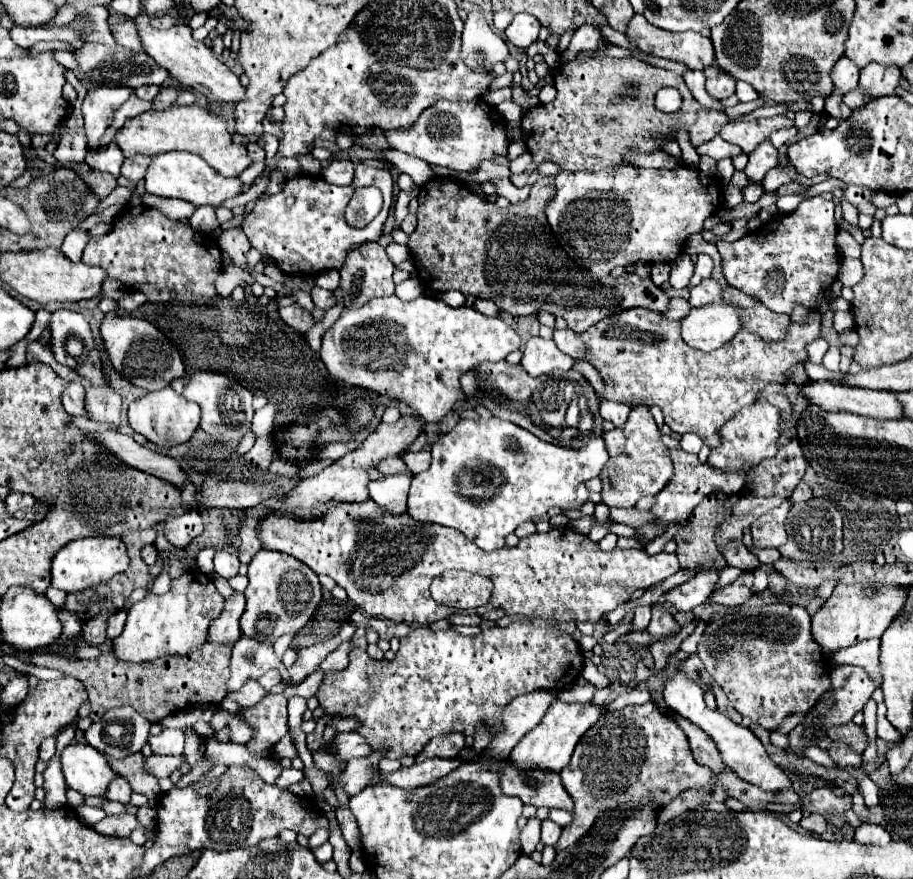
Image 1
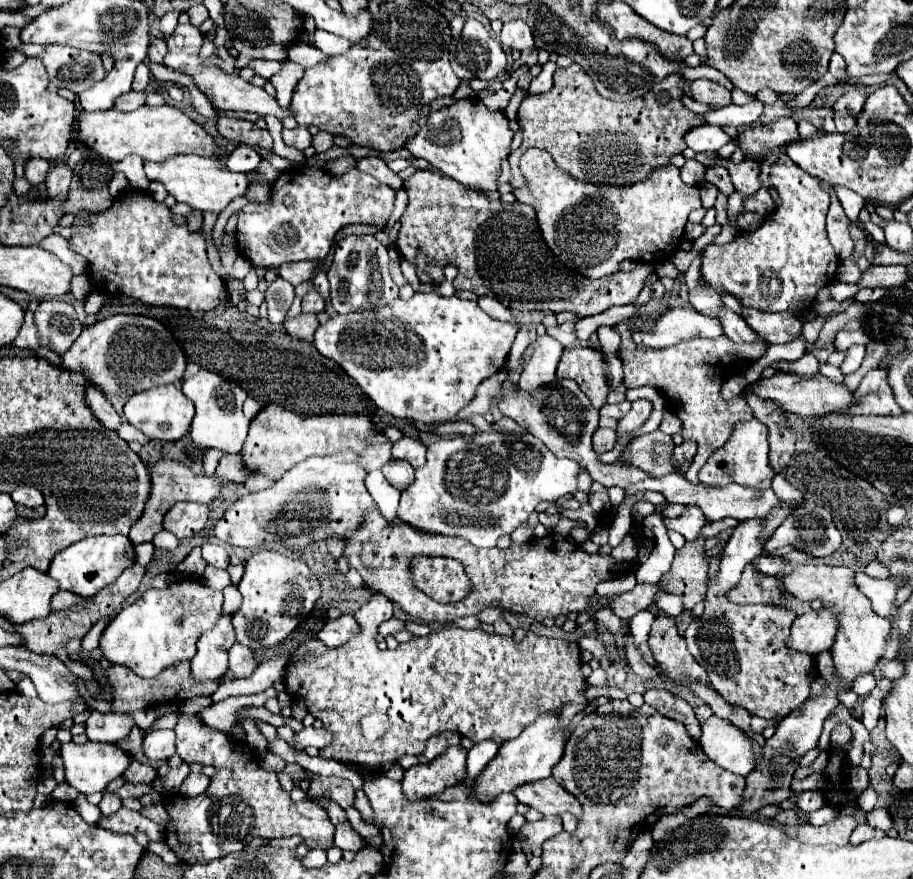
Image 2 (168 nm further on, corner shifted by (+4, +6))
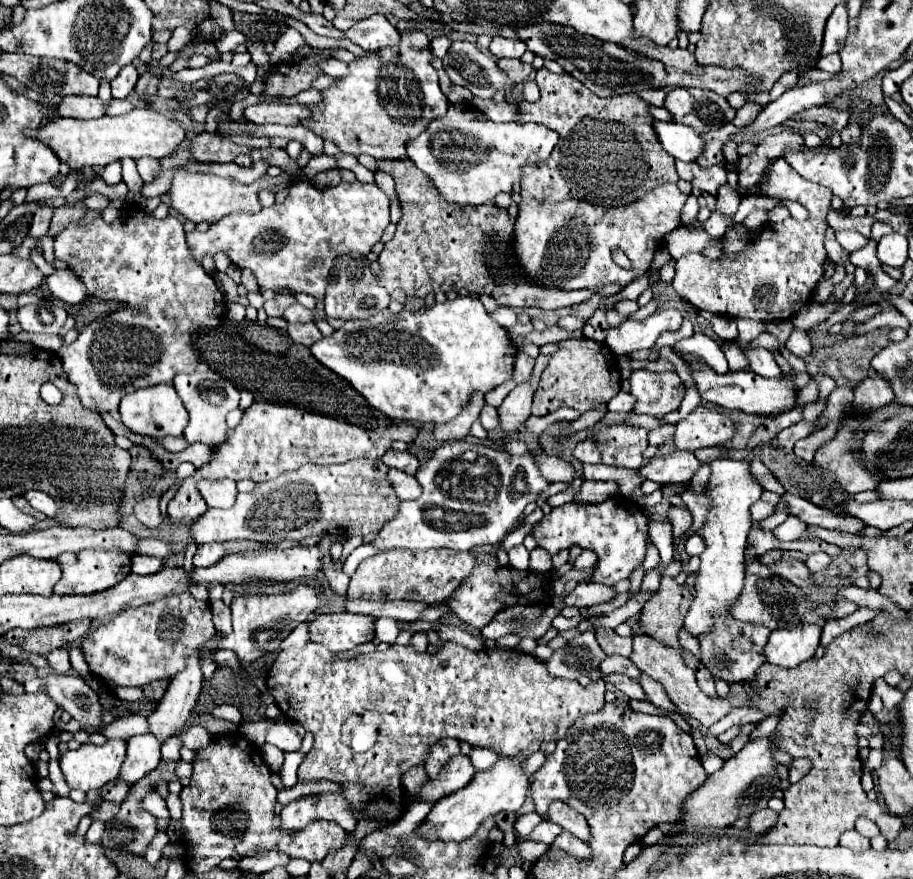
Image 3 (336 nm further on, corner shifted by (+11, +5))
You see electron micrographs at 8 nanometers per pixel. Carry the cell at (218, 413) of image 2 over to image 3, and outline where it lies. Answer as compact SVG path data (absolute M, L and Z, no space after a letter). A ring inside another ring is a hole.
M196 371L190 375L186 375L186 373L176 375L174 387L176 387L176 393L180 395L186 411L190 413L190 423L184 429L186 441L188 443L204 443L212 449L220 447L230 435L230 429L226 425L226 415L230 411L238 409L238 401L240 401L238 389L228 379L222 379L214 371Z

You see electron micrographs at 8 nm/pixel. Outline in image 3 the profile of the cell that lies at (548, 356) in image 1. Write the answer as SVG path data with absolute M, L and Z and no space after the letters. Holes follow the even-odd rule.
M532 379L518 383L508 397L504 399L504 403L498 407L498 415L500 415L500 427L510 435L512 431L520 429L526 419L530 417L530 409L532 409L532 397L534 397L536 389L532 387Z

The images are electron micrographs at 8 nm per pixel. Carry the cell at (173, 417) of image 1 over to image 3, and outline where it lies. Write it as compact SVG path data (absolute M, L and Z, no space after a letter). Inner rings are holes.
M152 385L138 389L130 395L124 395L120 401L120 417L130 431L146 437L166 437L166 435L180 437L184 427L188 425L186 407L172 385Z

